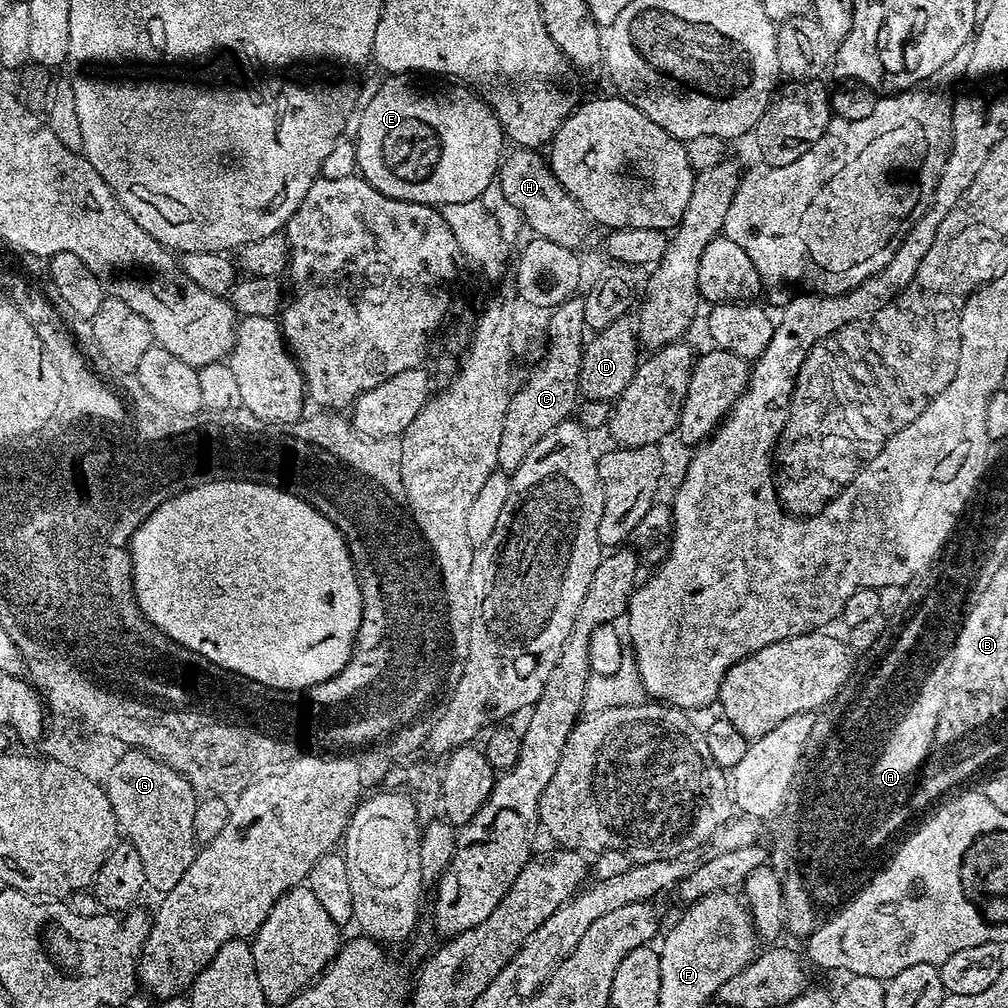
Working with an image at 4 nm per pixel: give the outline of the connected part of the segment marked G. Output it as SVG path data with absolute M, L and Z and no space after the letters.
M126 750L106 781L110 806L119 831L142 858L144 883L156 894L174 890L182 874L190 870L198 845L194 838L194 810L198 792L190 781L164 760L143 750Z

